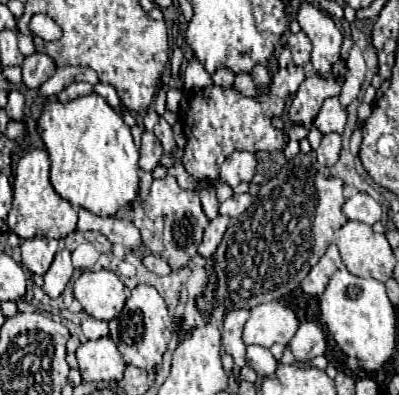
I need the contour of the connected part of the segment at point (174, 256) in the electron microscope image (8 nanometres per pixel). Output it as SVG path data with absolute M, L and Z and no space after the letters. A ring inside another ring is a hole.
M166 175L164 179L154 179L148 203L136 217L136 223L142 231L144 247L148 247L154 255L164 257L172 269L186 267L186 263L198 255L198 245L208 225L208 217L202 211L198 193L190 189L180 189L172 175Z

